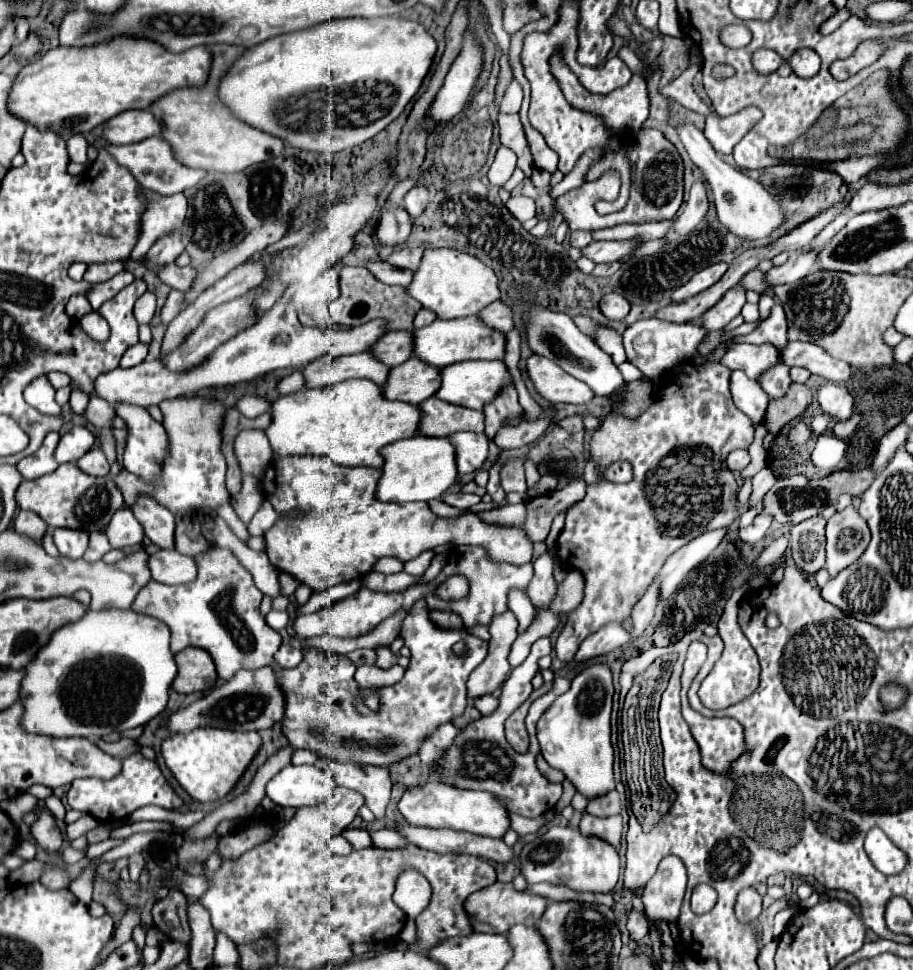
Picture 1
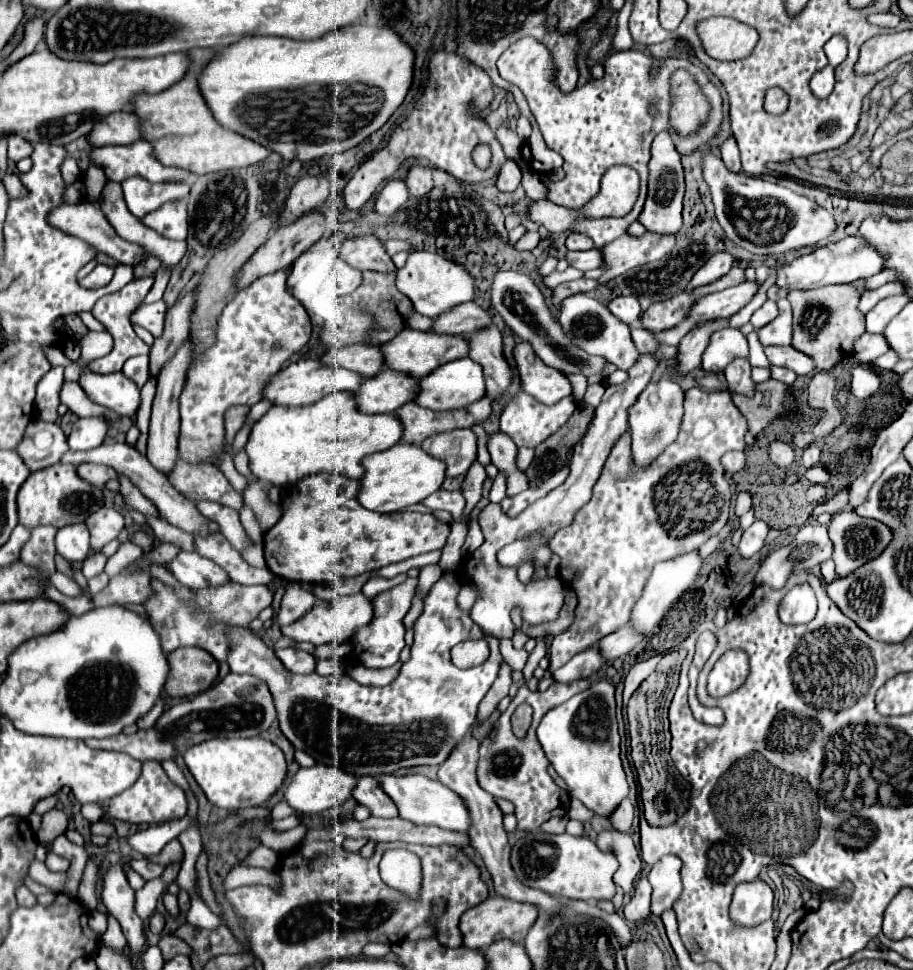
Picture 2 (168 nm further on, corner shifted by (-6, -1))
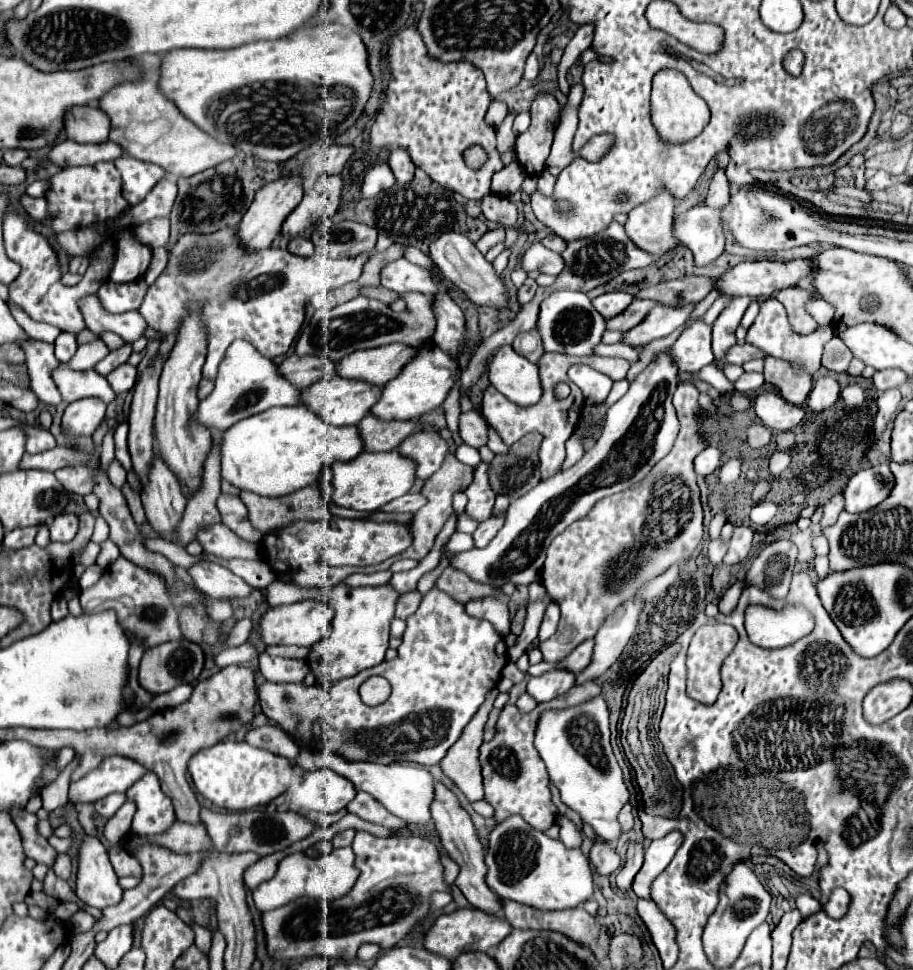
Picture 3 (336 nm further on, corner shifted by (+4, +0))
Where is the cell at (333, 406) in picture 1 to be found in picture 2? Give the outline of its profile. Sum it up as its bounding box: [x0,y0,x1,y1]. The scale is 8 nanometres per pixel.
[244,392,402,486]

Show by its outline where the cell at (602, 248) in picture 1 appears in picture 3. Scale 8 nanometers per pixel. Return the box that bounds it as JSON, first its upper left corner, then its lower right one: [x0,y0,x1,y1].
[522,243,564,275]

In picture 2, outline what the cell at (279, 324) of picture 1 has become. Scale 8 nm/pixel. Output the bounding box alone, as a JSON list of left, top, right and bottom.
[78,370,140,416]

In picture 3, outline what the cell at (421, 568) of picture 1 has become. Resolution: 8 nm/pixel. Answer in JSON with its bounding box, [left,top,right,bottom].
[308,583,400,685]

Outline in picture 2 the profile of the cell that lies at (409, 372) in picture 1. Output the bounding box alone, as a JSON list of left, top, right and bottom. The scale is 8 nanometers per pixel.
[354,370,418,414]

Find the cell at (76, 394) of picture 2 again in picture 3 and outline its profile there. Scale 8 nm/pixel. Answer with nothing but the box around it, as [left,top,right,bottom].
[22,339,64,405]

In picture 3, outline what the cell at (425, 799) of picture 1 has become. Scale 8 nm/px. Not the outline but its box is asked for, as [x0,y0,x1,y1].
[296,749,434,827]

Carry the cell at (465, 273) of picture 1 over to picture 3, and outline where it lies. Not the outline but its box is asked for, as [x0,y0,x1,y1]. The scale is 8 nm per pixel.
[382,257,440,295]

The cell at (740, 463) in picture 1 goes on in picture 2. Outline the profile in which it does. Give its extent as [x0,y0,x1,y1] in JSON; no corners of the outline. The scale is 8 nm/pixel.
[722,452,744,474]

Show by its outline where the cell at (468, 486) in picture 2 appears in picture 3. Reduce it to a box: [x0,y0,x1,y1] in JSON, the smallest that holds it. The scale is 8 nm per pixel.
[443,376,463,446]

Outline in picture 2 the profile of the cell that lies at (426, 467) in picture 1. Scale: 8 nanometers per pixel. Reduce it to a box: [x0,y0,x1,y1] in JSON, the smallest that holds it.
[356,442,446,512]

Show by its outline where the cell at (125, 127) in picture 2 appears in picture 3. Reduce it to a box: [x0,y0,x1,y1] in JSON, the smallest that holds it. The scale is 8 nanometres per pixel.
[64,105,110,143]

